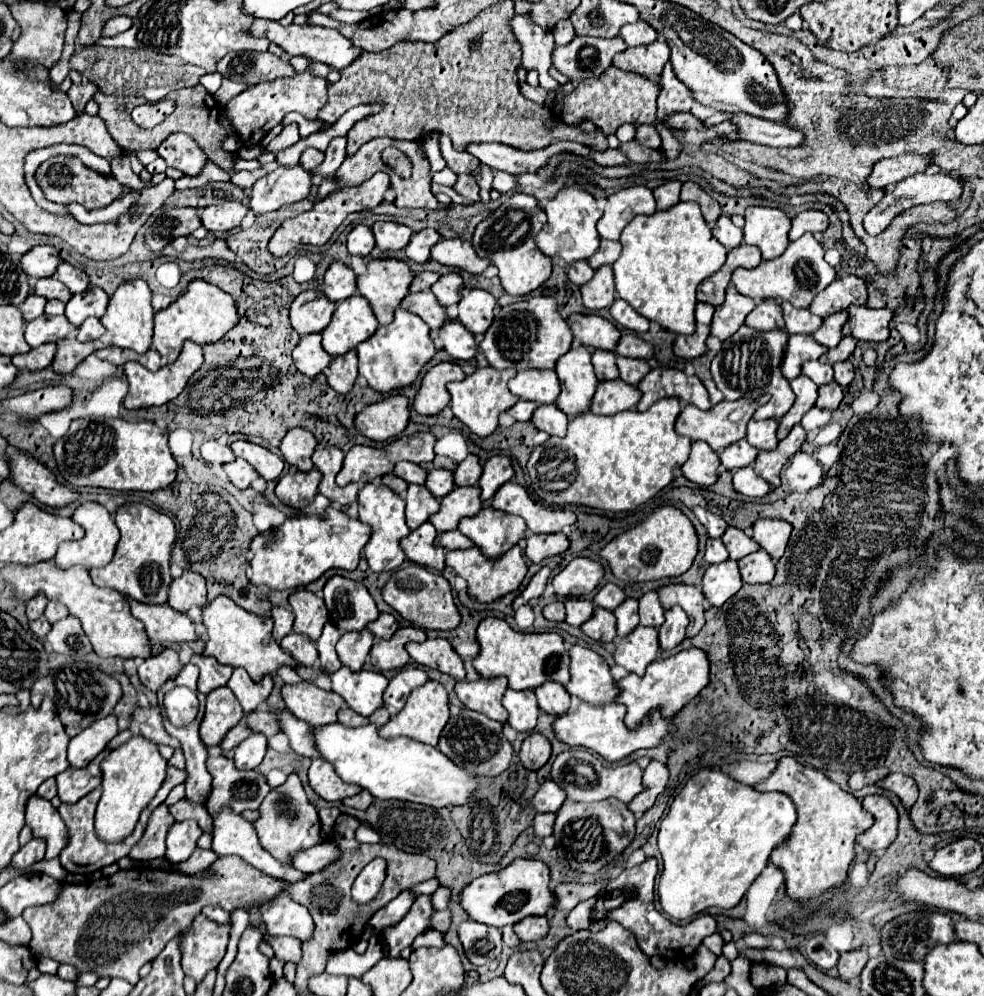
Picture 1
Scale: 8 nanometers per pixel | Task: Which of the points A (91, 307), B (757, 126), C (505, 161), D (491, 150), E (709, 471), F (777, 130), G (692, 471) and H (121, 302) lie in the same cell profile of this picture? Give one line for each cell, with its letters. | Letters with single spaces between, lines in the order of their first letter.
A
B F
C D
E G
H

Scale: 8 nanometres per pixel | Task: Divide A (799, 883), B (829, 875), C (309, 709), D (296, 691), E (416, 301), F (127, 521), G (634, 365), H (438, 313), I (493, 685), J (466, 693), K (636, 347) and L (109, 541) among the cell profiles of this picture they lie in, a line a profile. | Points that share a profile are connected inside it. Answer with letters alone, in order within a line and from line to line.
A B
C D
E H
F
G
I J
K
L

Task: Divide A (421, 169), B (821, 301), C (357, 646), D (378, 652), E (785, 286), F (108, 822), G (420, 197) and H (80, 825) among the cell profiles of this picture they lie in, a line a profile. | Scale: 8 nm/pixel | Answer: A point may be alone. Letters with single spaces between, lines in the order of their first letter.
A G
B
C
D
E
F
H

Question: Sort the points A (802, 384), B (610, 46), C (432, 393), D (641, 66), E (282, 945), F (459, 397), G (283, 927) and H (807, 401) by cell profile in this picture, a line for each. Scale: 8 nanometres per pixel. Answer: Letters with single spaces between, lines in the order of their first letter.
A H
B
C
D
E
F
G

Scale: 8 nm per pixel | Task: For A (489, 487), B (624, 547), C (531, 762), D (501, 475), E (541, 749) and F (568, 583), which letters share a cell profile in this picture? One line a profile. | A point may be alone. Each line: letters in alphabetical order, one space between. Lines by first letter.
A D
B
C E
F

